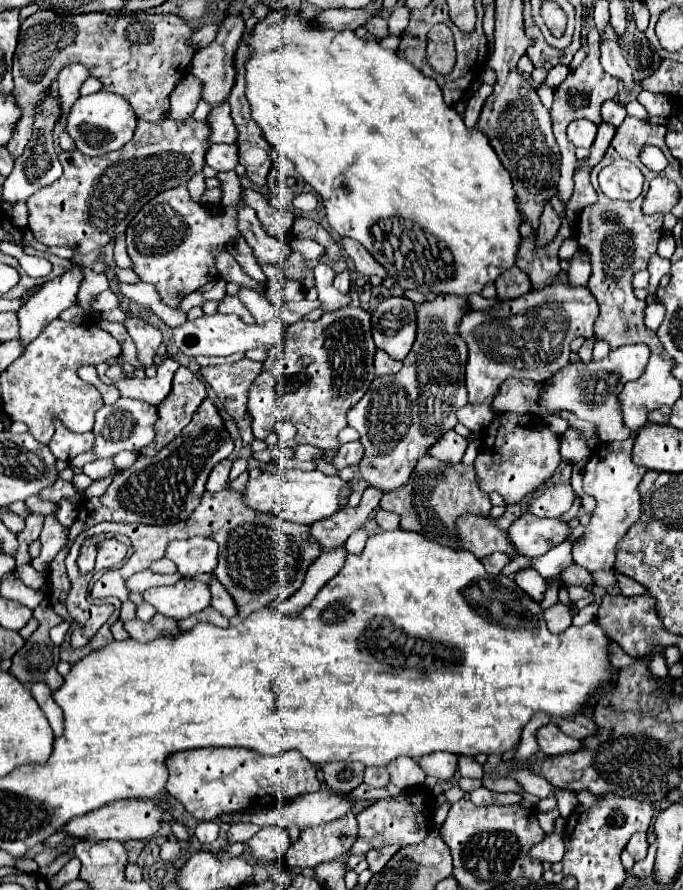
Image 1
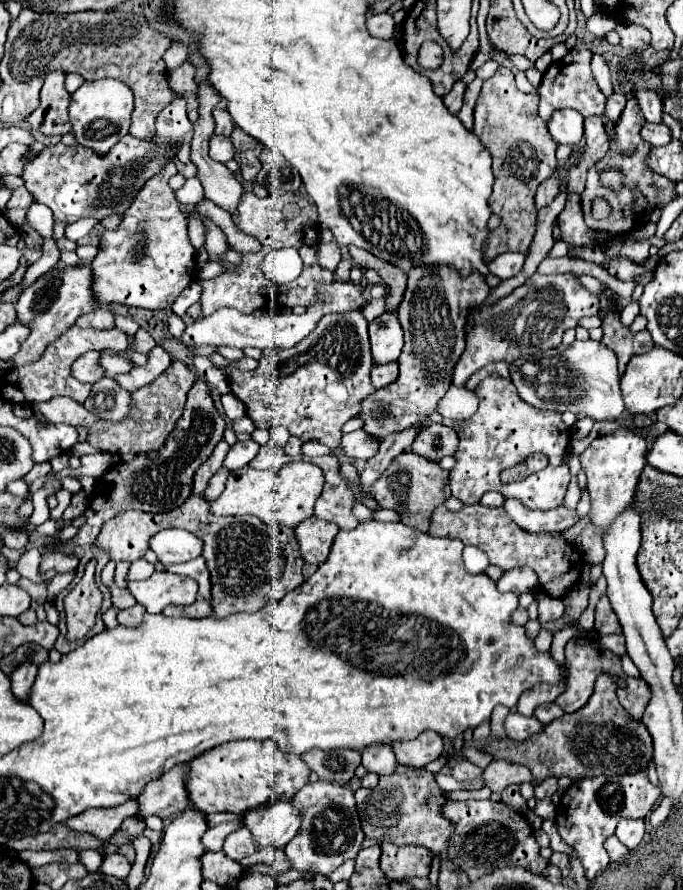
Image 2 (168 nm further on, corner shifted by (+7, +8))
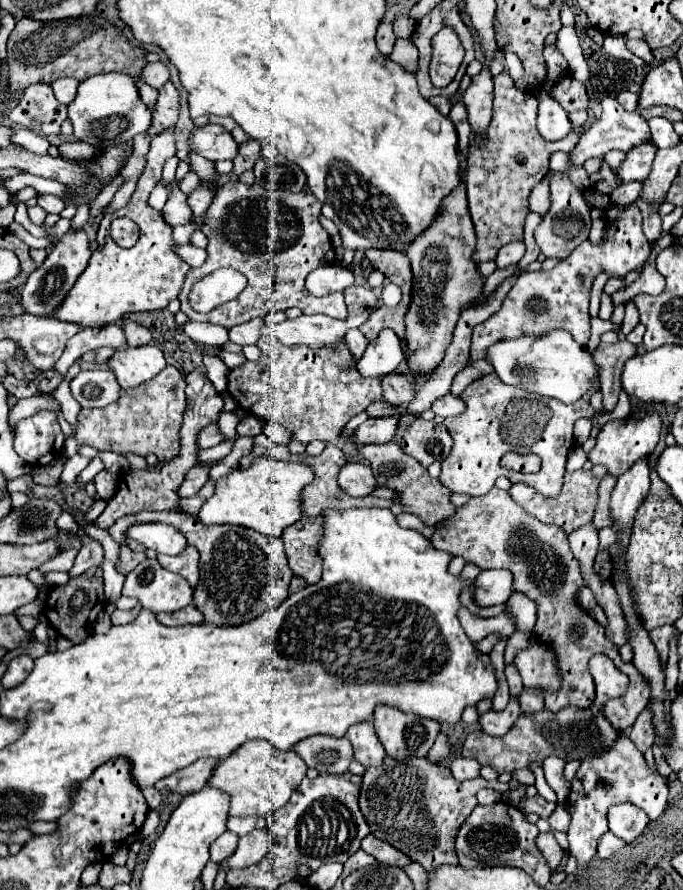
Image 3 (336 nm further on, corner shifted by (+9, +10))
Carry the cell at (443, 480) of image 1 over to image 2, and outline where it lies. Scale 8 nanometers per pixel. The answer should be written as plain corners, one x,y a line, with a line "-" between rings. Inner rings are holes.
403,451
399,457
393,459
389,469
379,477
375,485
369,487
373,497
381,507
393,509
399,513
401,521
417,531
427,531
431,523
433,509
443,505
451,497
449,489
449,471
441,469
439,463
419,457
411,451

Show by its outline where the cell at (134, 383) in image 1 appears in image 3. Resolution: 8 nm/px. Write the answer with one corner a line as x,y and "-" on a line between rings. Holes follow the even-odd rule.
145,345
145,347
125,347
115,351
107,359
107,365
115,373
119,385
123,389
129,389
153,379
159,371
165,369
167,363
159,347

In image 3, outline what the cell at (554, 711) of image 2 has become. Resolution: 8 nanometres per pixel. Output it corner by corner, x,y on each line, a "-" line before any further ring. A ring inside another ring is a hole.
523,689
519,693
519,705
523,713
533,713
543,709
543,693
541,691
527,691

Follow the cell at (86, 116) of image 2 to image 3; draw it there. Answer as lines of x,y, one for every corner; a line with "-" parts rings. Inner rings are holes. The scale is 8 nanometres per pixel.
101,73
85,79
75,99
69,103
69,119
75,127
75,137
79,141
111,147
119,143
133,143
133,137
147,131
151,125
151,111
141,101
133,77
123,73

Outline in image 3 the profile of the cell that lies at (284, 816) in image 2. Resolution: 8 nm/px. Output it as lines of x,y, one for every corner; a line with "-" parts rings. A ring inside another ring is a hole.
257,827
253,829
253,833
247,833
245,837
239,839
237,851
225,861
221,861
219,869
231,871
231,869
243,869
255,865
257,861
261,861
261,857
265,857
267,851
269,851
269,835
265,833
263,827

